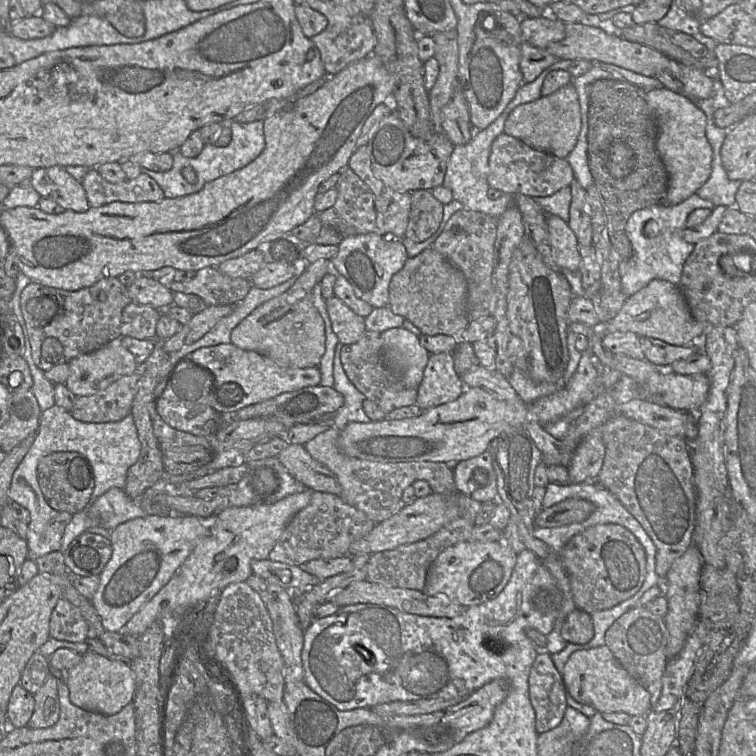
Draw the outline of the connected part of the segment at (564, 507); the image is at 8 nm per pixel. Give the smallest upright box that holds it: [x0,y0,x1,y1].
[535,499,594,528]

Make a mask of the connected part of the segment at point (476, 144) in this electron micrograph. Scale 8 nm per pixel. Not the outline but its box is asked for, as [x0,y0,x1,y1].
[443,59,574,218]

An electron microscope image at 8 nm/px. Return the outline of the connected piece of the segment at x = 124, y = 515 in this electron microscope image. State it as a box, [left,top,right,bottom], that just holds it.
[88,487,148,531]

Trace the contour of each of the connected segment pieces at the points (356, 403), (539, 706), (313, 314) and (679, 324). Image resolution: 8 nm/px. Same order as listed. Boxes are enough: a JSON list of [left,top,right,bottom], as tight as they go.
[[333,342,372,431],[528,651,568,734],[231,259,340,367],[598,279,704,346]]

